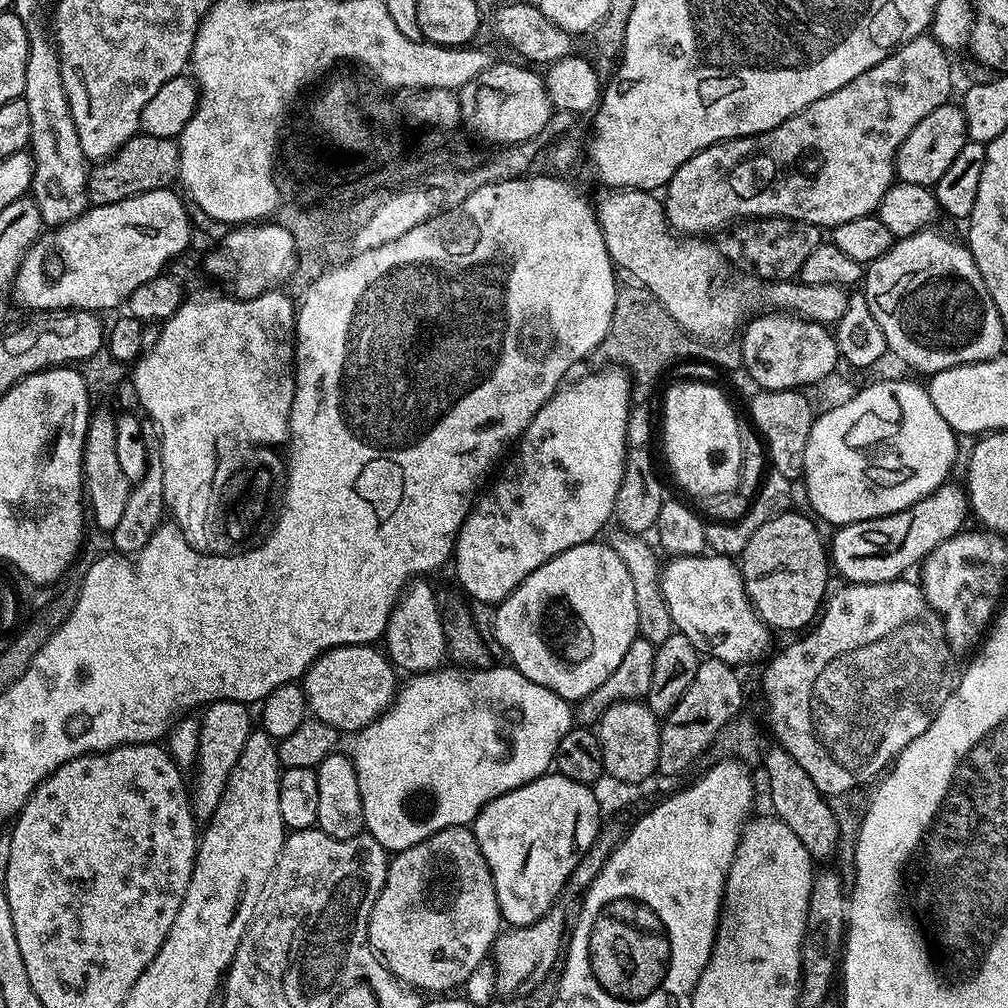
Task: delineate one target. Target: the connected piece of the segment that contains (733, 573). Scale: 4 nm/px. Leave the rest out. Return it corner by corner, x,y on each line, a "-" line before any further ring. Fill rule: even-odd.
715,554
671,557
660,569
660,585
673,629
690,638
696,651
705,657
741,666
767,650
770,629
748,601
739,563
733,557

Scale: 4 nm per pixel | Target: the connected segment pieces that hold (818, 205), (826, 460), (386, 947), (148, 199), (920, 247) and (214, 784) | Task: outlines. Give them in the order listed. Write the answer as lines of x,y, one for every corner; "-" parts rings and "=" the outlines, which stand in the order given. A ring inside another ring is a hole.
932,35
916,36
910,42
901,44
886,58
882,58
882,62
878,62
878,66
870,66
870,70
866,70
866,74
858,74
858,78
854,78
854,82
846,82
846,86
842,86
842,90
834,90
834,94
826,94
826,98
818,98
818,102
806,106
806,110
794,114
774,130
763,132
757,136
739,136
736,140
724,140
721,144
715,144
694,154
694,158
690,158
682,166
678,166
674,178
670,178
670,182
663,189
662,203
669,228
673,233
683,234
688,238
704,238
707,237
707,232
723,233
745,218
781,216
787,220
801,220
807,224
814,224
821,230
831,230
837,228
842,222
851,222
854,218
873,215
876,207
882,202
882,194
886,194
886,190
894,182
896,151
906,138
906,134
910,134
910,130
914,130
914,126
918,126
918,122
922,122
922,118
926,118
926,114
930,114
930,110
938,110
938,106
947,104
953,99
952,64
948,61
948,56
949,53
=
880,380
877,384
868,384
849,400
826,409
812,421
802,477
808,496
807,507
817,517
835,526
866,522
886,514
898,514
898,510
914,506
914,502
934,494
934,490
949,483
951,476
948,475
956,460
956,440
957,433
938,414
923,383
=
471,827
443,828
430,838
426,838
406,850
395,853
389,859
386,882
382,886
379,898
374,902
374,906
370,910
368,945
375,950
377,956
383,960
384,965
392,971
393,976
401,984
407,984
409,988
419,990
424,994
427,994
427,992
432,992
428,994
448,994
451,993
448,992
451,988
459,989
463,986
466,978
470,978
470,974
474,974
474,970
478,970
478,966
489,959
492,946
496,943
496,937
500,935
501,931
502,921
500,918
500,907
498,906
498,894
494,890
494,878
490,874
490,866
486,862
486,858
482,858
482,850
474,838
=
159,188
143,192
113,204
89,207
78,218
66,222
60,228
45,231
39,240
28,247
20,259
20,269
12,283
11,295
28,310
55,310
58,308
81,308
87,312
104,314
107,308
123,305
150,278
161,275
175,256
188,248
194,237
194,229
188,219
185,201
172,188
=
935,227
924,228
899,237
862,276
864,297
870,306
870,314
874,314
878,326
882,326
882,334
886,334
889,353
909,364
914,371
925,374
994,359
1005,351
1006,329
1002,326
998,306
994,306
994,298
990,298
986,282
982,282
982,274
978,274
978,266
967,243
960,241
959,244
936,231
=
219,700
203,709
200,721
200,749
196,755
194,773
196,772
196,788
191,789
190,799
192,811
200,822
207,822
218,806
220,796
226,790
226,782
230,778
230,770
234,770
234,762
238,762
238,754
242,754
242,746
246,746
246,738
254,731
254,716
249,705
233,700

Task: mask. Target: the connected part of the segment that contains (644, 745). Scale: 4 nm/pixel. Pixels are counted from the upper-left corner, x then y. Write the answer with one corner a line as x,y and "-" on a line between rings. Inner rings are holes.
623,700
611,704
596,724
605,773
624,782
649,781
657,768
660,726
659,717
648,709
644,700

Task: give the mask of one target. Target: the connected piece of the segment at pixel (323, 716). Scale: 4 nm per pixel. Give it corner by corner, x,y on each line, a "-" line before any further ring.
351,644
332,648
328,652
323,652
302,677
307,711
315,719
326,722
328,726
334,726
341,734
358,733
366,726
370,726
370,722
378,719
380,713
392,705
398,691
396,676
398,677
397,669
379,647
371,644

